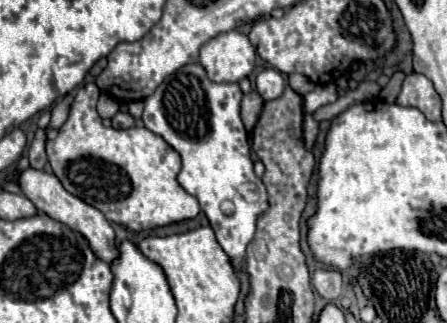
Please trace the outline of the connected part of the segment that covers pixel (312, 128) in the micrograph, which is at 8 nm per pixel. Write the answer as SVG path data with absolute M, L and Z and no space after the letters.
M310 113L304 115L304 141L306 141L306 147L314 145L316 133L318 133L318 123L314 121L314 117Z

